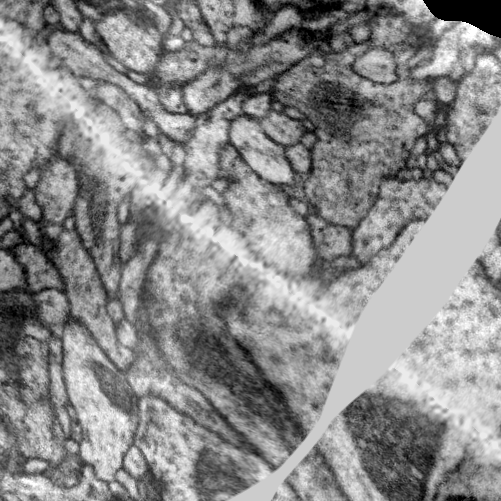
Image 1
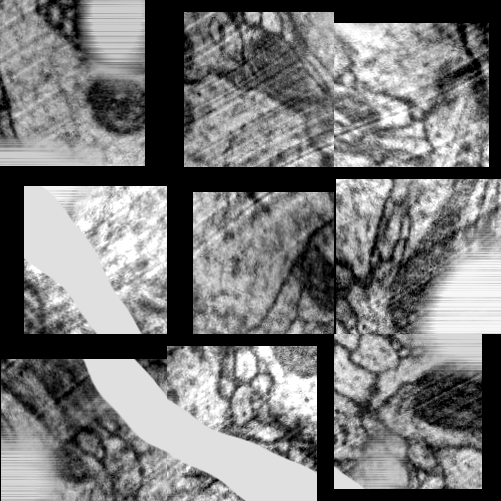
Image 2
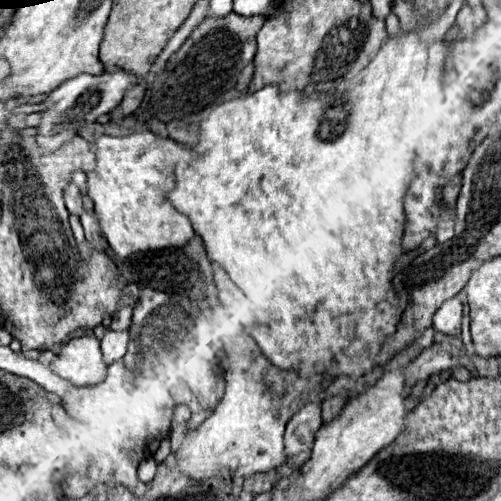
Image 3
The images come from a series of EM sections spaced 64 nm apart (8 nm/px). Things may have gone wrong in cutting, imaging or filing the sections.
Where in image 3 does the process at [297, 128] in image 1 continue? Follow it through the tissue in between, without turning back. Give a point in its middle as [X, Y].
[78, 366]

